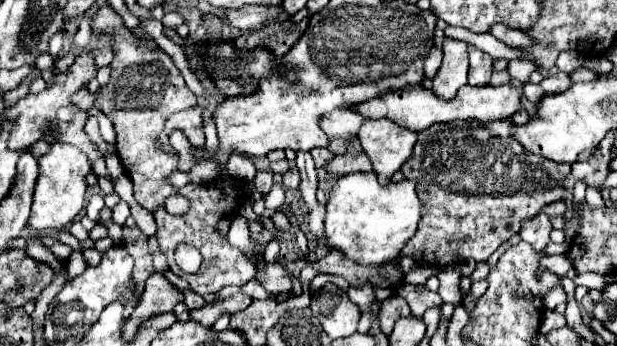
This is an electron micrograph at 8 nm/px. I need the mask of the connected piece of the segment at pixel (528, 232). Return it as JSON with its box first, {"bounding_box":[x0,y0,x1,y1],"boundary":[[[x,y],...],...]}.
{"bounding_box":[519,212,553,250],"boundary":[[[543,212],[543,214],[537,214],[535,218],[523,222],[523,228],[519,234],[521,234],[521,240],[529,242],[535,250],[543,250],[549,244],[549,232],[551,230],[553,230],[551,220]]]}

